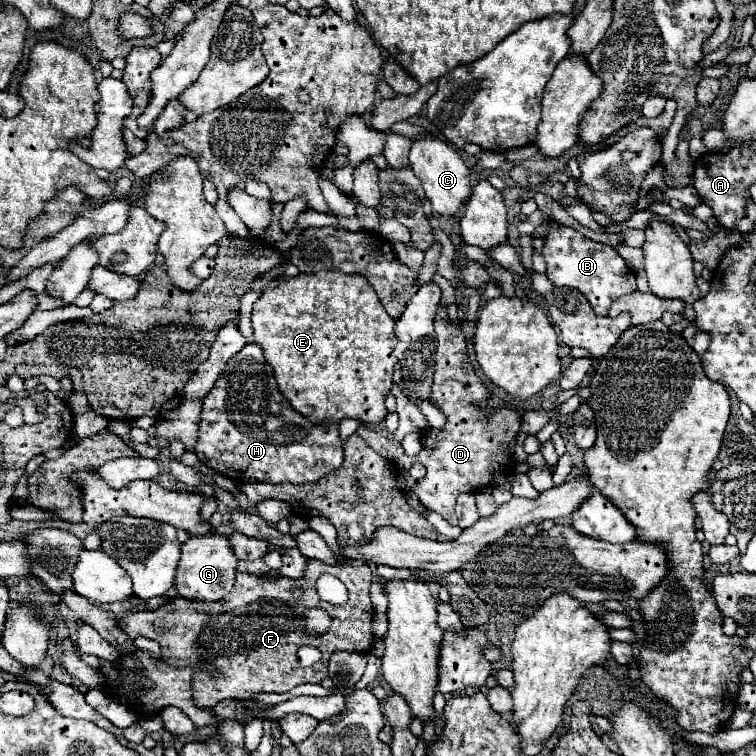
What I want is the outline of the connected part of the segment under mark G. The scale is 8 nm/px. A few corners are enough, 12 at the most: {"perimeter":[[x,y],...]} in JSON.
{"perimeter":[[228,537],[182,545],[174,585],[190,601],[220,601],[238,559]]}

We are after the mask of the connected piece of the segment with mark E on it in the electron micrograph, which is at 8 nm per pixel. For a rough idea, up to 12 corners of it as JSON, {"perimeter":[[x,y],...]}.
{"perimeter":[[362,275],[272,279],[254,343],[310,423],[386,417],[396,321]]}

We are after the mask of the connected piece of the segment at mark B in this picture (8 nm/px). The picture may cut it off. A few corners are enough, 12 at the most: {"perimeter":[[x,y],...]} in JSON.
{"perimeter":[[550,229],[552,285],[578,289],[598,317],[636,291],[614,247]]}

